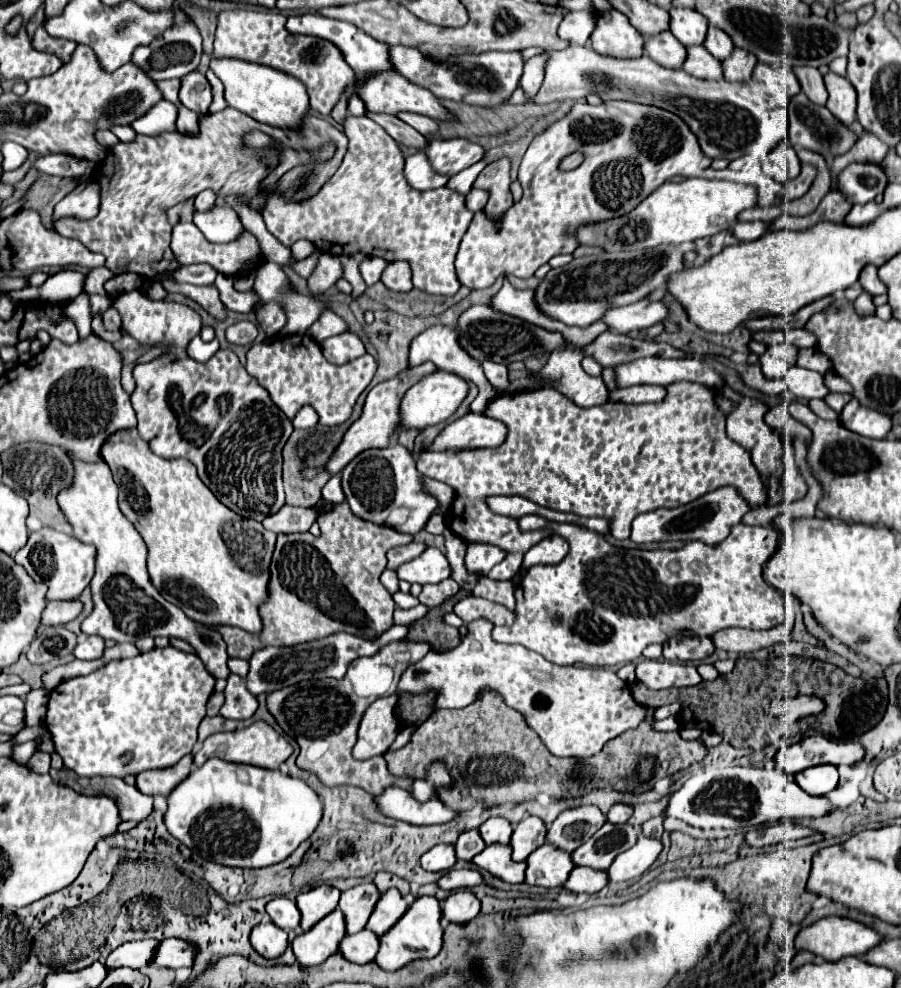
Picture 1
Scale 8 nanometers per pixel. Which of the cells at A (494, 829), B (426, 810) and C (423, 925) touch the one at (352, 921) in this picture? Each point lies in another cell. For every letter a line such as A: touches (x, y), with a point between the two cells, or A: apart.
A: apart
B: apart
C: apart

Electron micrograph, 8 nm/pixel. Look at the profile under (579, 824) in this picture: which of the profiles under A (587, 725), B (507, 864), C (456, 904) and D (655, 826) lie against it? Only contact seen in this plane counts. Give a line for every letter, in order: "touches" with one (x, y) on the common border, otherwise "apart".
A: apart
B: apart
C: apart
D: apart

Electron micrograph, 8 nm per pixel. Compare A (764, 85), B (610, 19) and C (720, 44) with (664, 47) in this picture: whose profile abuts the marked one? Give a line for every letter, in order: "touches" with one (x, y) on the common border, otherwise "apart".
A: touches (660, 64)
B: touches (642, 46)
C: apart

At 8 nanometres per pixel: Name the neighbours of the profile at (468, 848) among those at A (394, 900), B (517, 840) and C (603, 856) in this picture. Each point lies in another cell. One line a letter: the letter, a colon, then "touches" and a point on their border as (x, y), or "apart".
A: apart
B: apart
C: apart

